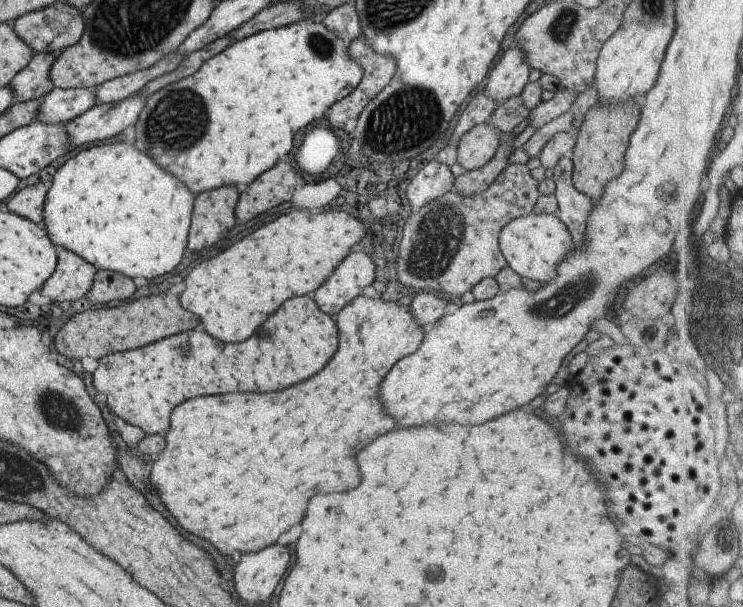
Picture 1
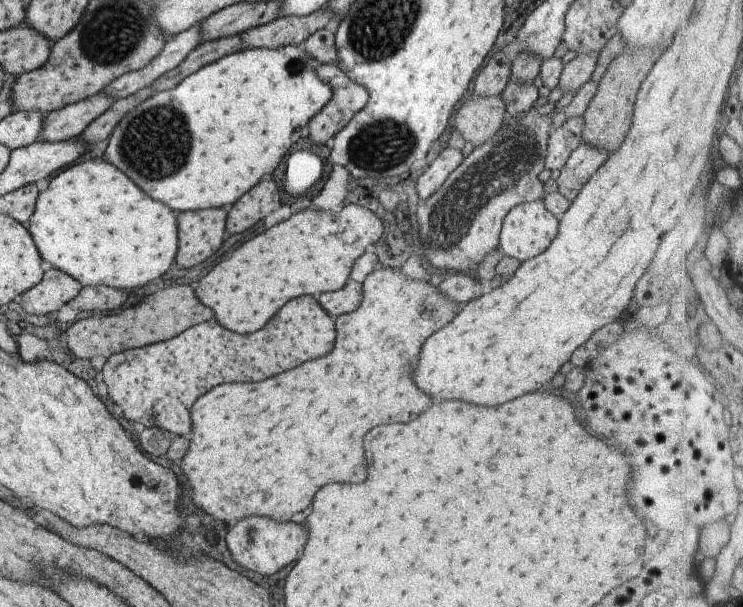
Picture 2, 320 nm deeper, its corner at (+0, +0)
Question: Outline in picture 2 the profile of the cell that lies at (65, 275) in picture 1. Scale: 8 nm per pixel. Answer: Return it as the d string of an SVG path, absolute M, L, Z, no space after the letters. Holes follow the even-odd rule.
M45 269L42 278L29 290L20 294L22 312L40 317L58 310L72 299L82 286L63 272Z

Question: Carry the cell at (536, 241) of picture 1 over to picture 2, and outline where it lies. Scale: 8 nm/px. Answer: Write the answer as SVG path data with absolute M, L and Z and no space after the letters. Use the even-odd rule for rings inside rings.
M542 199L513 205L503 217L502 225L498 234L498 246L501 255L505 255L519 262L533 258L543 252L551 239L555 236L558 220L547 212Z

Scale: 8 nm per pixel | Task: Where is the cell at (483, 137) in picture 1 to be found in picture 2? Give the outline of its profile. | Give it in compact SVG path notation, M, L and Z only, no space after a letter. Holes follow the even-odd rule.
M471 95L455 115L455 131L477 147L486 142L505 118L505 103L500 95L483 97Z

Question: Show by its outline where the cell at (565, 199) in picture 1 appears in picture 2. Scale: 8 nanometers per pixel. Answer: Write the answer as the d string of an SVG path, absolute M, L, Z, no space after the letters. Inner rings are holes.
M579 143L571 152L565 164L560 168L556 184L561 196L571 202L581 190L584 182L603 164L607 158L607 149L591 146L589 143Z

